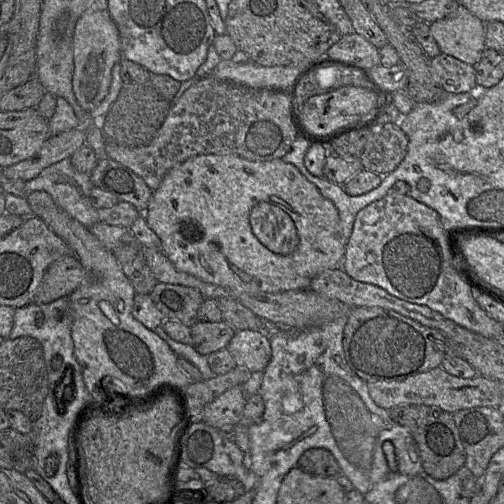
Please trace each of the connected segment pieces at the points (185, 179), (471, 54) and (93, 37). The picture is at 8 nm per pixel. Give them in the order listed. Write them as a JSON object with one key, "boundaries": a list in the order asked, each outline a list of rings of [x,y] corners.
{"boundaries":[[[[208,154],[189,158],[165,175],[160,186],[153,191],[148,207],[142,215],[148,226],[159,237],[161,251],[179,271],[231,291],[259,294],[308,290],[311,280],[315,276],[326,270],[341,268],[345,255],[346,244],[341,237],[336,207],[294,165],[285,163],[281,159],[250,161],[234,154]]],[[[463,5],[445,18],[430,24],[440,52],[474,66],[485,46],[486,23]]],[[[88,10],[78,19],[73,36],[73,54],[73,92],[78,104],[89,114],[108,94],[112,68],[123,59],[118,28],[108,10]]]]}

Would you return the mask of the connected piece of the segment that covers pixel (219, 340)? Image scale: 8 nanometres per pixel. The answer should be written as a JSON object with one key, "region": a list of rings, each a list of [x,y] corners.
{"region":[[[223,320],[220,322],[195,321],[190,326],[191,346],[201,355],[211,353],[228,346],[236,330]]]}

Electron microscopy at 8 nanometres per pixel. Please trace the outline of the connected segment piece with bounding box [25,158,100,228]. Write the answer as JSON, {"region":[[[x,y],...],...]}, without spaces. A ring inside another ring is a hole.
{"region":[[[70,158],[52,164],[37,177],[25,182],[27,192],[48,193],[61,210],[86,228],[100,222],[97,209],[89,200],[93,187],[90,174],[78,172]]]}

